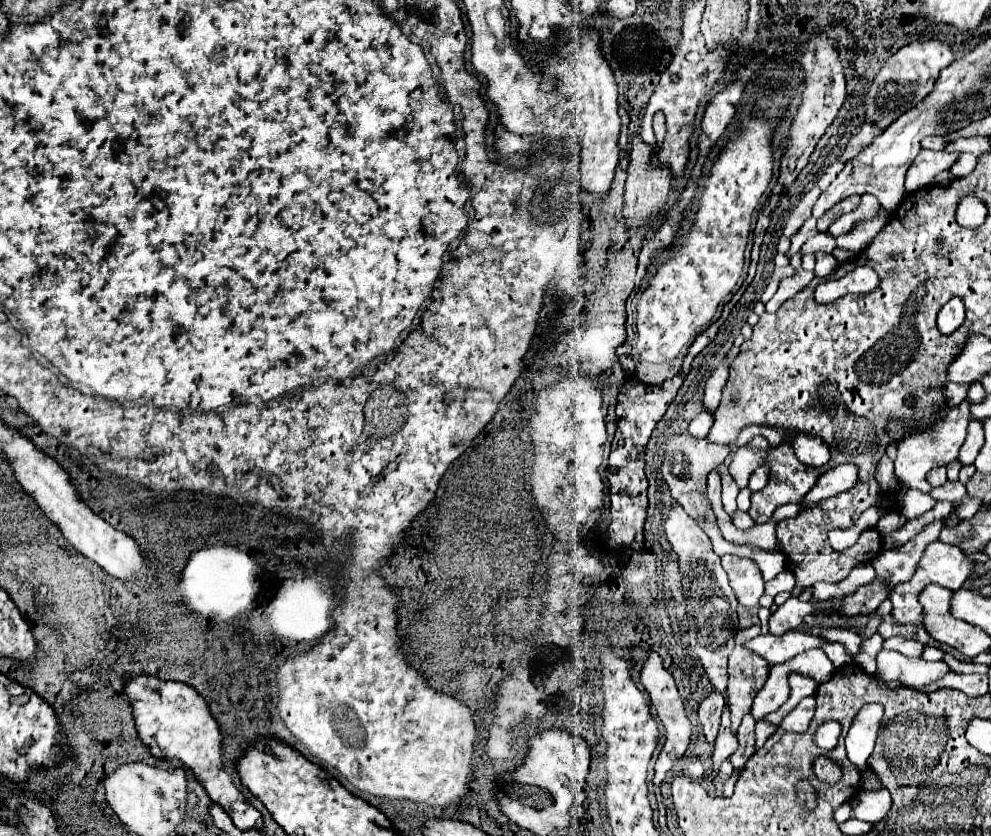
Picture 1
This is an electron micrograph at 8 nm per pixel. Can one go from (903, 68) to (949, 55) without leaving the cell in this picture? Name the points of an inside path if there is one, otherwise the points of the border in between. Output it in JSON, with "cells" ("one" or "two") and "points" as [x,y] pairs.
{"cells":"one","points":[[921,55],[938,61]]}

